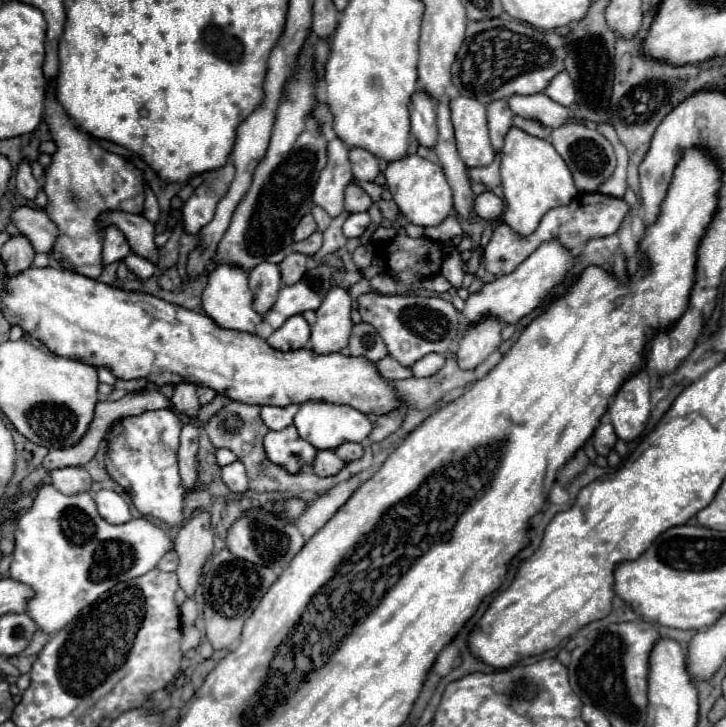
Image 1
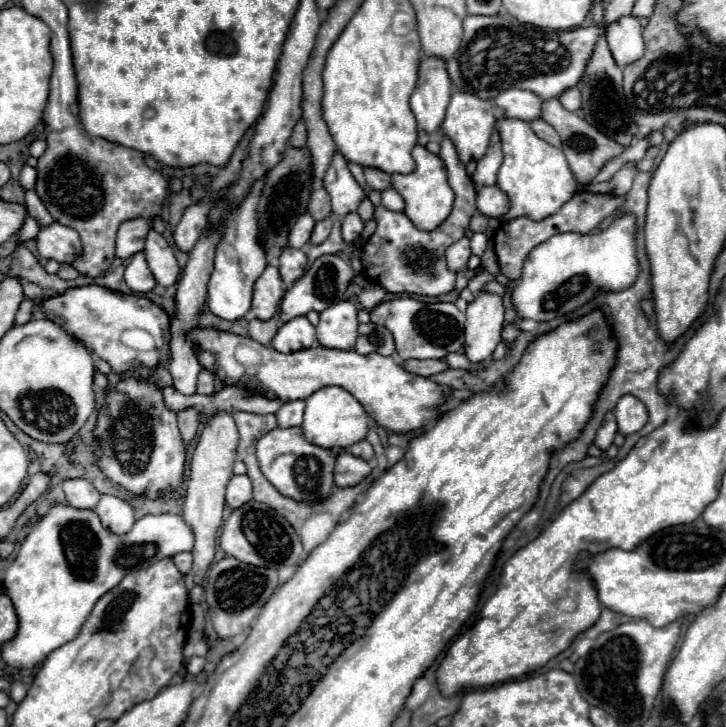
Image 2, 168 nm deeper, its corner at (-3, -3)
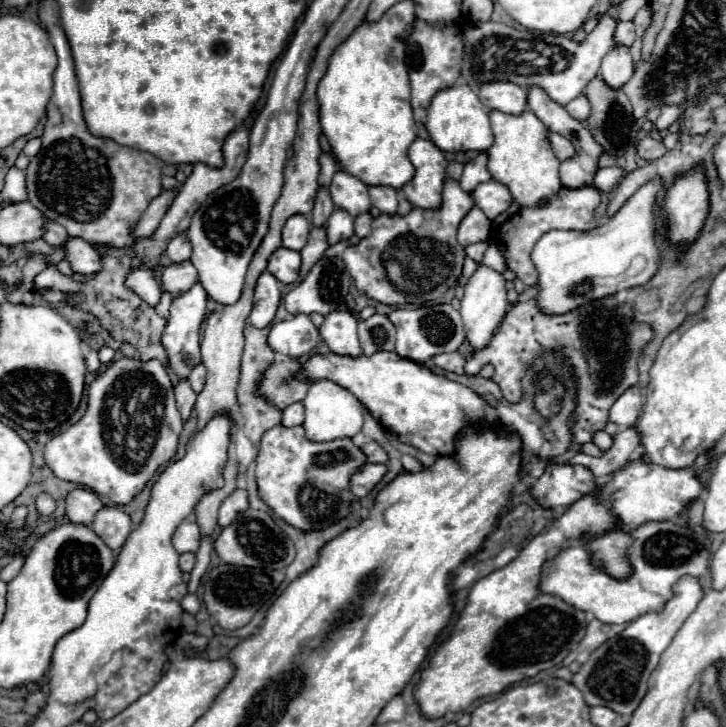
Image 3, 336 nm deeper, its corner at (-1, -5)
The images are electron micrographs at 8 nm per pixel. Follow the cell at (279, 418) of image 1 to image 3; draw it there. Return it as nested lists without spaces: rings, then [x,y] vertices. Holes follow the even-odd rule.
[[[294,402],[282,410],[282,426],[300,426],[304,422],[304,406]]]

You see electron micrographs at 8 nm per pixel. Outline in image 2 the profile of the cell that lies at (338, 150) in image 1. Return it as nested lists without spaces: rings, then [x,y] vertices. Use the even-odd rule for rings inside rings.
[[[340,152],[334,154],[334,160],[324,176],[322,186],[328,190],[332,198],[332,214],[336,216],[346,216],[348,212],[356,212],[360,200],[368,196],[368,192],[350,174],[348,162]]]

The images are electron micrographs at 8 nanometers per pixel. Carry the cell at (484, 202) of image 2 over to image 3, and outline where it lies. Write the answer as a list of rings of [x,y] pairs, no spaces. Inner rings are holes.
[[[490,180],[490,182],[482,182],[476,186],[476,190],[472,192],[472,198],[476,202],[476,206],[490,218],[498,218],[500,214],[504,214],[510,204],[512,204],[512,196],[510,196],[510,190],[496,182],[496,180]]]

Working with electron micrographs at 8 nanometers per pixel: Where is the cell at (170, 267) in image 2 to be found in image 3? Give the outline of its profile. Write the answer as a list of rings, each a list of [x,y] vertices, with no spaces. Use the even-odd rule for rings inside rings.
[[[190,260],[162,268],[162,286],[176,296],[190,290],[194,282],[198,282],[198,274]]]

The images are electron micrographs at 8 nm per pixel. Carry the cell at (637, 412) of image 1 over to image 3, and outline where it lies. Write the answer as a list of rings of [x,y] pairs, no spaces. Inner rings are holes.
[[[638,386],[628,388],[612,406],[610,422],[618,424],[620,428],[630,428],[638,422],[644,408],[644,394]]]

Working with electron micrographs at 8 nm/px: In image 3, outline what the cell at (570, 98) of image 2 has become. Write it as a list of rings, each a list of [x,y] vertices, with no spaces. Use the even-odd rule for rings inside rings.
[[[580,94],[578,98],[574,98],[572,102],[566,104],[566,110],[568,110],[568,114],[570,114],[572,118],[576,118],[576,120],[586,120],[588,114],[590,114],[590,102],[588,102],[588,98],[586,98],[584,94]]]

